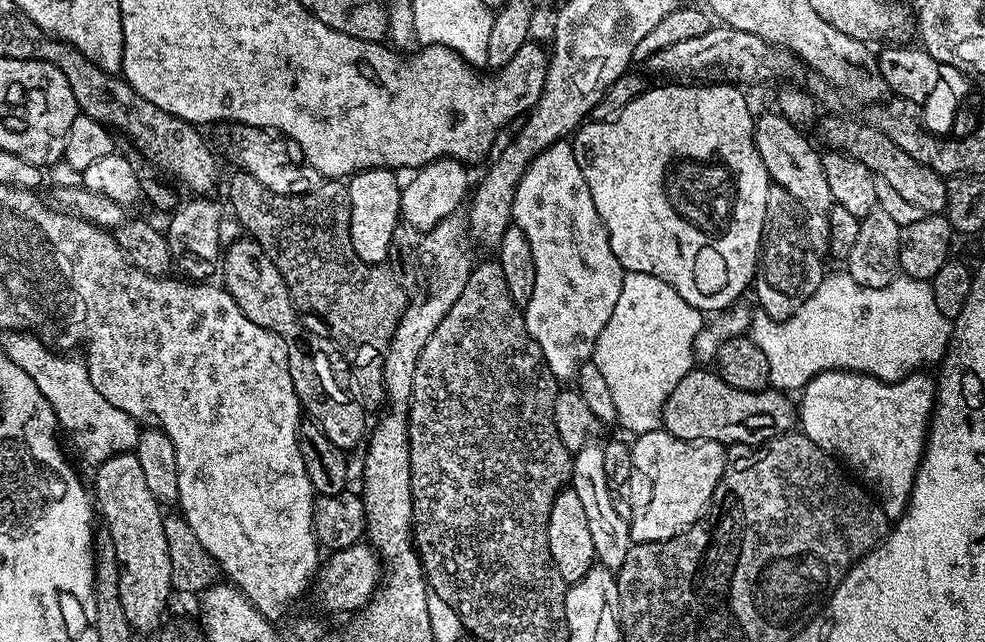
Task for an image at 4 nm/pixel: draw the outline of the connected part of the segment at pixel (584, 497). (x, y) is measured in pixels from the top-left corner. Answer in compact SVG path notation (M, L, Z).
M589 442L572 457L572 478L570 486L578 494L582 506L586 509L586 522L590 522L590 535L594 538L596 559L605 568L619 570L622 562L626 562L626 554L630 547L628 520L620 517L616 504L612 501L614 489L606 482L606 465L602 462L603 447Z

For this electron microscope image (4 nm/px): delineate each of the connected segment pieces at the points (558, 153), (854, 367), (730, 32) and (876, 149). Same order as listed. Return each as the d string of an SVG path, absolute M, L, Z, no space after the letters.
M567 139L551 144L530 162L512 199L512 220L526 234L530 254L534 254L534 294L530 294L530 302L522 308L526 330L538 342L557 381L571 381L579 373L580 365L591 361L598 334L610 322L618 294L622 294L625 271L614 250L610 250L608 231L594 206L594 198L590 198L590 186L586 186L586 178L578 170L574 150Z
M847 271L825 275L823 282L787 318L776 319L763 310L752 313L750 339L766 354L770 362L770 385L776 390L796 388L802 390L812 379L823 372L863 372L875 380L895 382L905 380L914 372L927 369L927 364L939 365L948 350L953 325L934 303L934 290L927 280L911 280L897 275L881 288L864 288Z
M713 26L709 32L706 34L698 34L698 38L686 38L686 42L674 42L674 46L666 46L666 50L658 50L658 54L650 54L650 58L646 62L646 68L649 68L656 76L688 76L691 72L721 72L723 79L725 81L731 82L736 86L744 86L740 84L768 84L774 78L780 78L786 75L790 70L794 69L796 64L798 65L797 59L792 55L787 49L782 49L773 44L769 44L766 48L764 45L767 44L763 42L760 44L762 38L758 38L754 34L746 34L746 30L734 30L733 28L727 26Z
M828 116L821 119L820 136L828 143L829 149L842 152L845 156L862 162L877 180L885 182L894 189L900 197L906 198L913 206L918 206L926 214L940 214L948 206L948 186L945 177L939 176L929 164L918 162L902 150L900 144L895 144L887 131L871 128L868 124L859 124L856 120L843 120L840 116Z

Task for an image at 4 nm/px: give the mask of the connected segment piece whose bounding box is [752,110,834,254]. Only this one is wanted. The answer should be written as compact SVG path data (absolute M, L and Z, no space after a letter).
M776 110L766 113L765 116L757 115L752 129L756 149L766 166L769 181L775 187L777 184L780 187L777 189L792 197L799 211L806 217L808 244L813 252L824 254L827 253L830 238L828 212L834 201L830 194L830 182L826 182L826 170L821 153L816 153L815 146L800 132L803 131Z

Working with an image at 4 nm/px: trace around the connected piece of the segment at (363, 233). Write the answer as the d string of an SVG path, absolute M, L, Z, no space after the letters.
M365 168L355 173L347 181L348 201L350 202L350 242L354 246L354 254L362 258L364 264L384 264L388 251L392 248L392 235L396 232L396 223L401 223L400 189L401 181L396 181L397 173L391 168Z

